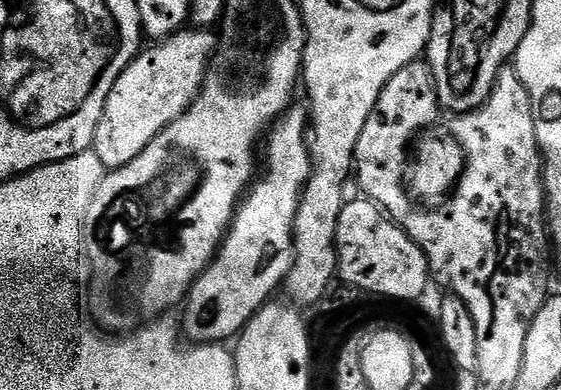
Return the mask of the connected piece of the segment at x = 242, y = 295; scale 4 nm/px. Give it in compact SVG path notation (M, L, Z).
M292 106L271 125L269 131L265 136L265 148L267 144L267 169L262 169L261 175L252 183L251 187L247 189L244 197L239 202L239 207L235 209L235 216L231 220L231 227L227 230L227 235L223 237L223 242L219 246L219 251L215 253L215 257L211 259L211 265L206 268L195 283L191 285L186 297L185 303L182 305L183 316L181 315L181 332L190 343L193 344L223 344L224 342L231 342L238 337L252 318L259 312L264 304L272 299L271 296L275 291L280 291L281 285L286 281L289 270L295 261L295 219L297 218L297 210L299 209L299 196L303 192L303 187L307 184L308 178L311 176L311 169L313 161L311 158L311 149L309 147L309 112L306 107L298 108Z

